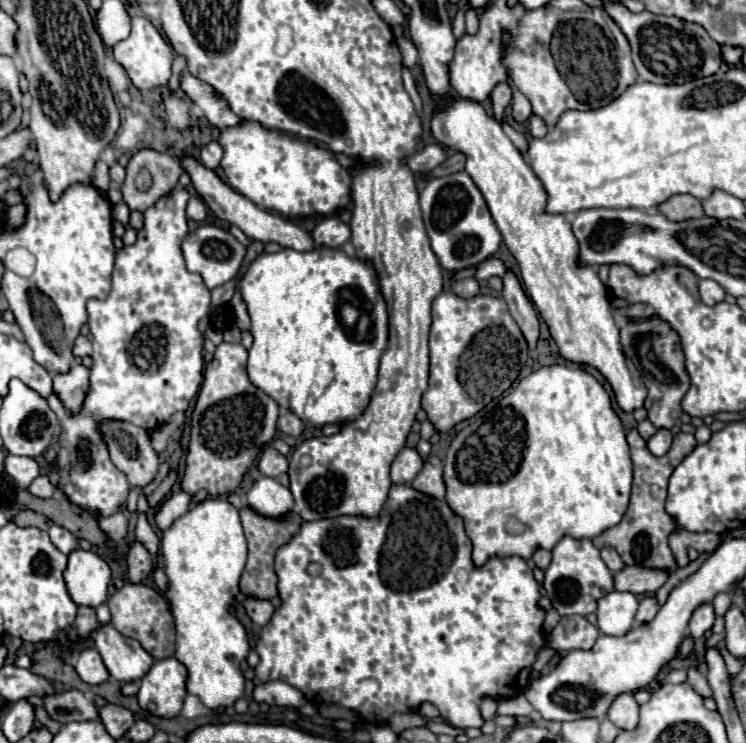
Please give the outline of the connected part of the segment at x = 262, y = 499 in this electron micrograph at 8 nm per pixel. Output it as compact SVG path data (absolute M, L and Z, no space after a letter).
M262 476L254 482L254 486L248 492L248 508L262 514L264 518L282 518L294 508L292 492L282 486L278 480Z

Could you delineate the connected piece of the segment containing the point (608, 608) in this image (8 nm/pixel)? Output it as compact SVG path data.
M610 592L598 600L598 630L608 636L624 636L638 610L638 598L632 592Z

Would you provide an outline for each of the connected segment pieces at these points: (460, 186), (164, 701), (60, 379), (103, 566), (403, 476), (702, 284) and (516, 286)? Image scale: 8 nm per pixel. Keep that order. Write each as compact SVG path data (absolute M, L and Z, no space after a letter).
M466 172L432 178L420 194L420 210L430 236L432 252L436 254L440 266L450 272L478 266L500 248L502 236L490 216L490 210L486 208L480 190Z
M176 658L156 660L140 680L136 696L150 714L164 718L178 716L186 696L186 668Z
M72 364L68 372L54 374L54 392L66 404L68 412L78 412L88 388L88 368L82 364Z
M78 550L68 556L64 582L76 606L98 608L108 600L110 568L96 552Z
M404 446L392 462L392 470L390 470L392 482L394 484L410 484L414 480L414 476L420 472L422 464L424 462L422 462L418 450Z
M700 280L698 282L698 290L700 290L700 298L702 298L702 302L706 306L716 306L726 296L722 286L718 282L714 282L714 280Z
M506 272L504 276L504 300L528 342L528 350L534 350L538 342L538 316L532 302L526 298L518 278L512 272Z

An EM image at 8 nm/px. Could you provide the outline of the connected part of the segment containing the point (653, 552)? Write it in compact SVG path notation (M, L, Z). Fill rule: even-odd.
M636 430L628 432L628 444L630 444L630 456L632 456L632 464L634 464L634 482L632 482L630 506L628 506L620 524L604 530L592 542L596 548L602 548L604 544L612 546L620 554L620 558L626 566L656 568L656 570L666 570L668 574L674 574L678 570L678 564L676 564L676 558L670 550L668 538L672 532L680 530L680 526L676 524L676 518L670 516L664 508L666 488L668 488L668 480L670 480L670 474L674 472L674 468L696 448L698 442L692 434L680 432L674 436L672 448L660 458L650 454L650 450L646 448L644 440L638 436Z

